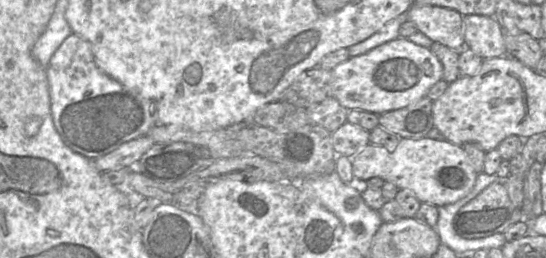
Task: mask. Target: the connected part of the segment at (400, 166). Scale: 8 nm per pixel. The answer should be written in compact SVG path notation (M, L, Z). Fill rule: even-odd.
M427 137L421 139L402 138L394 150L368 144L351 158L354 179L358 182L379 177L392 182L399 189L412 190L421 203L433 204L437 207L454 203L465 197L473 189L478 173L473 169L462 146L447 140L439 141Z

